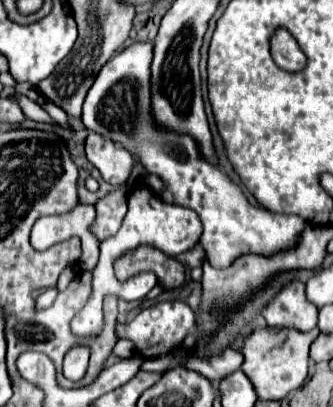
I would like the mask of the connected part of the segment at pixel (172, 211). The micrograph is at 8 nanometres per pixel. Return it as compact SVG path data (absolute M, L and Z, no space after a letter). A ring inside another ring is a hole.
M136 181L134 193L128 195L128 213L124 217L124 223L122 223L120 231L114 237L108 237L108 239L100 242L98 265L92 271L92 275L94 275L92 297L84 305L84 309L72 319L72 323L70 323L72 335L76 335L80 339L90 339L100 334L104 326L103 299L106 293L116 293L116 297L126 299L126 301L140 301L156 285L156 275L152 275L150 271L144 271L144 273L140 273L140 275L136 275L134 279L128 279L128 281L118 281L116 279L114 261L124 251L130 251L138 245L154 245L160 251L166 251L168 255L176 257L176 255L193 248L198 243L202 231L202 223L196 212L172 203L164 203L162 199L158 199L158 195L148 191L144 181ZM98 311L101 313L101 319L90 319L90 315L94 315L94 313L98 315Z

